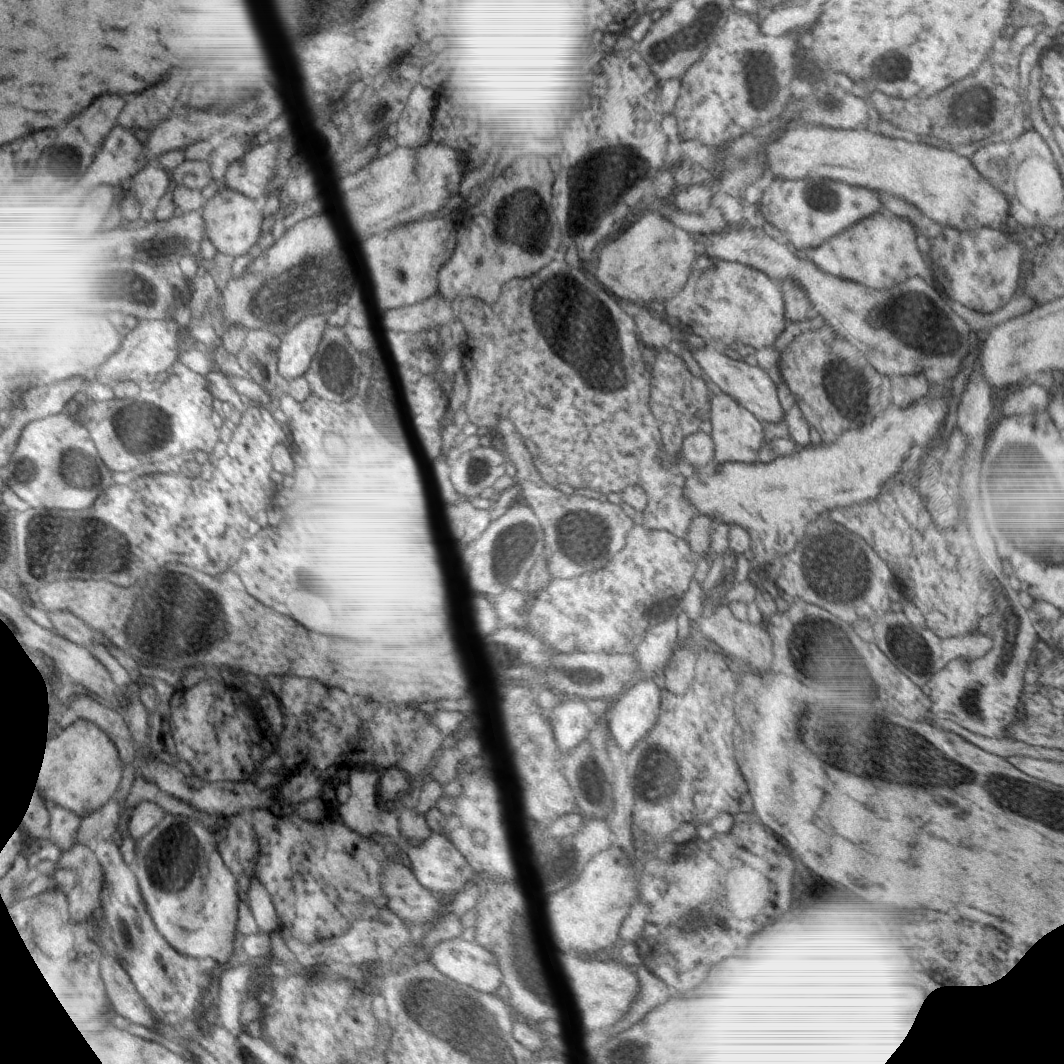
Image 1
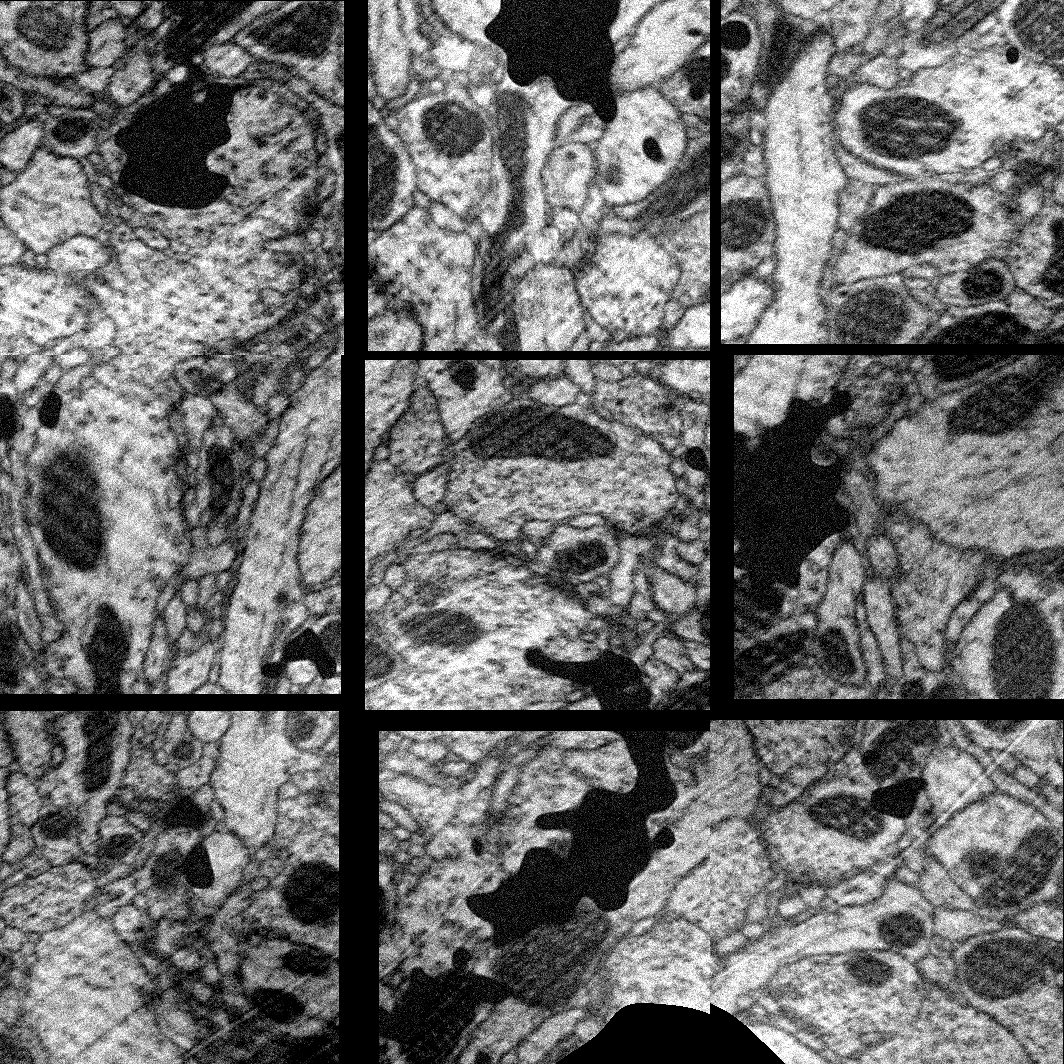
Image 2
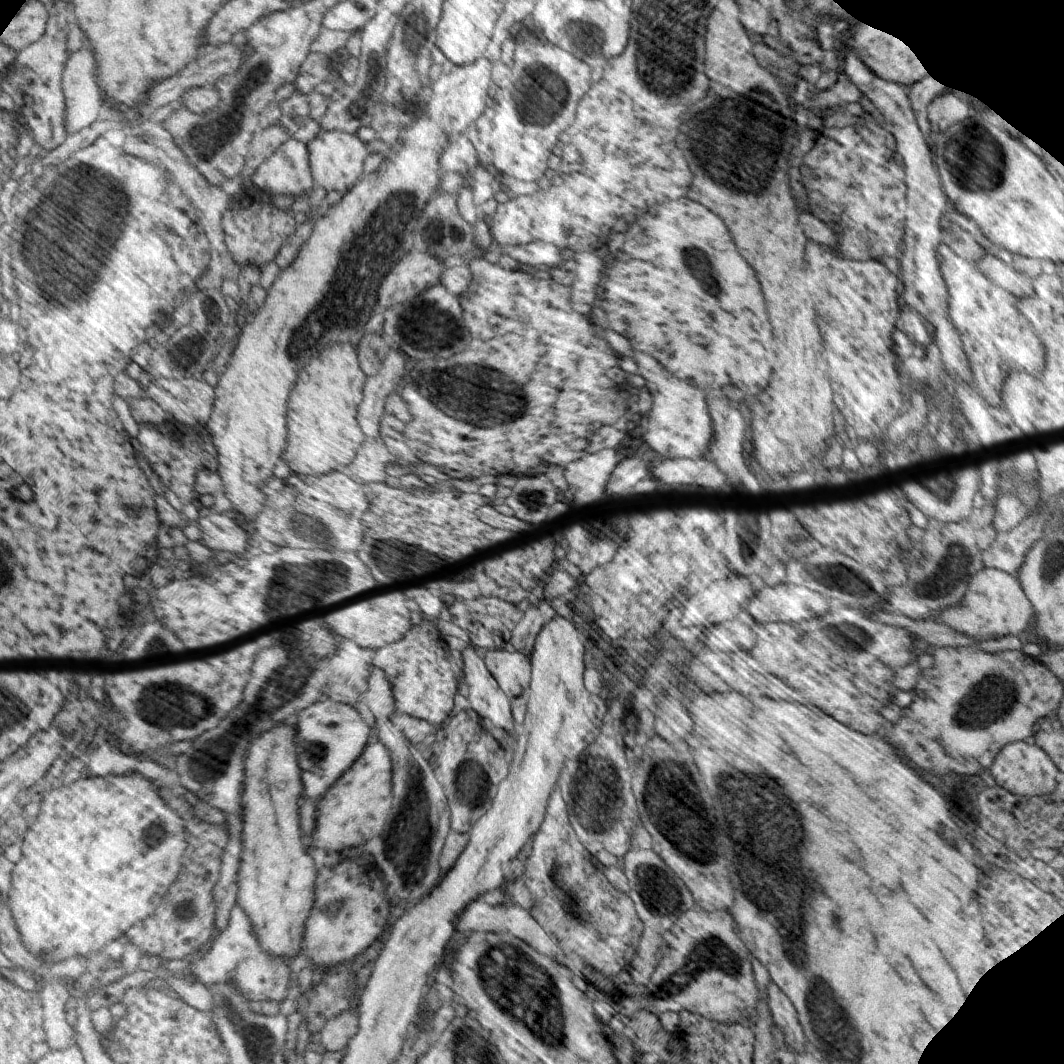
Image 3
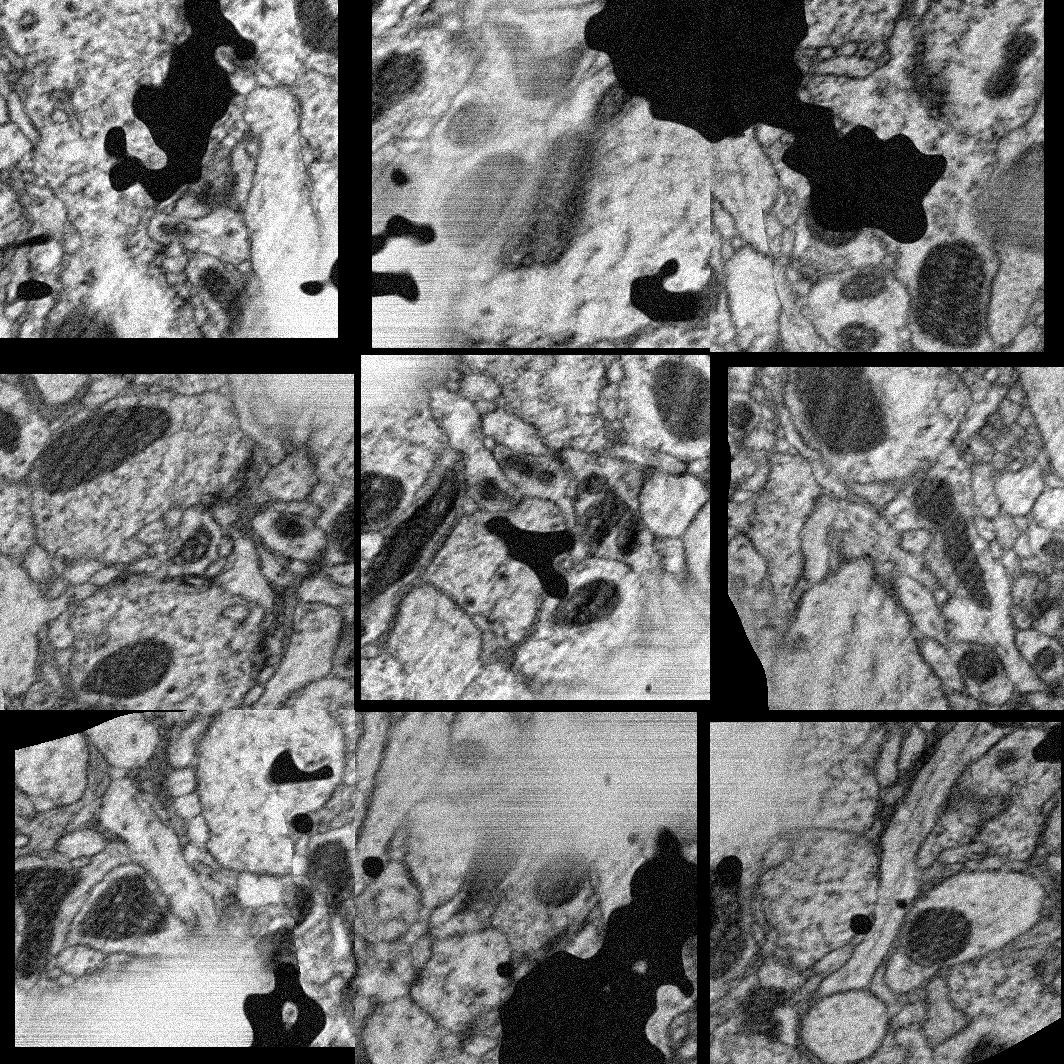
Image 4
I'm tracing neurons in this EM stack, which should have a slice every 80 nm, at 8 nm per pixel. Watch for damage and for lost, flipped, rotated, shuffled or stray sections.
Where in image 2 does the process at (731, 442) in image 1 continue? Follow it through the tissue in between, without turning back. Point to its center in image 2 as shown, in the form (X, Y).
(680, 377)

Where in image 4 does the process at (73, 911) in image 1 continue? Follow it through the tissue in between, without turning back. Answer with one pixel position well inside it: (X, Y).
(944, 1021)

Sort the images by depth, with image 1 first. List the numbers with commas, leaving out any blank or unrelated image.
1, 3, 4, 2

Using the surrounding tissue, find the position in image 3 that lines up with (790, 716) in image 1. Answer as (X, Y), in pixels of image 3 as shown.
(744, 764)

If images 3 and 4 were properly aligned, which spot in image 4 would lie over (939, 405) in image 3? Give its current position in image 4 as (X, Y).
(922, 735)

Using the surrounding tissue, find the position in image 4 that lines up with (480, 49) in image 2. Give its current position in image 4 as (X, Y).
(281, 869)

